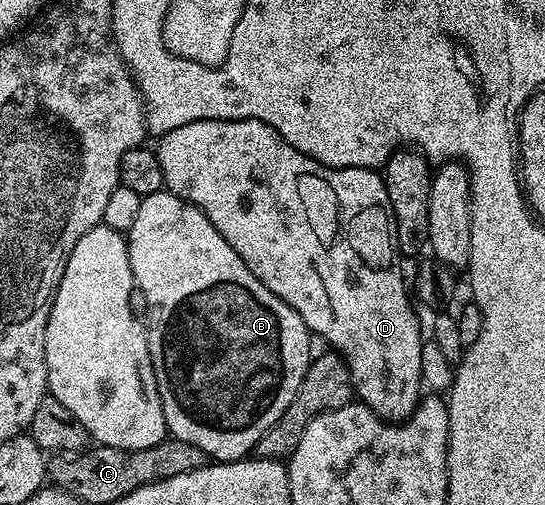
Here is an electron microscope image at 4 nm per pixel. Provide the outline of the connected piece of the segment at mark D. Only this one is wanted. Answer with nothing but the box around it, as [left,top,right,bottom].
[156,120,424,424]

